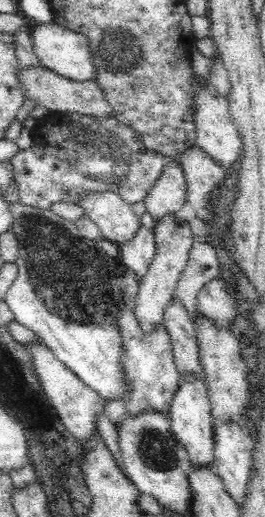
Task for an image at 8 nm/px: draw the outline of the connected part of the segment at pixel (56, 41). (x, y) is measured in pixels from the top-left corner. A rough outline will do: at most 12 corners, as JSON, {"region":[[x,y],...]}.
{"region":[[61,21],[28,28],[41,65],[93,80],[87,38]]}

